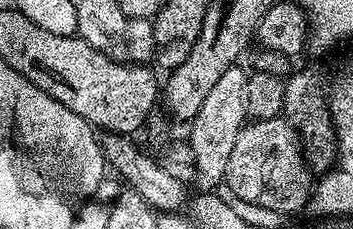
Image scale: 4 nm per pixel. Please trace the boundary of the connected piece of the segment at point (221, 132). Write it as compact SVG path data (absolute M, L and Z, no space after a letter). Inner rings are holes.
M244 65L227 68L227 72L223 72L221 79L211 87L211 93L207 100L203 100L197 115L188 123L187 144L193 149L193 162L197 166L195 186L198 186L198 191L216 191L217 185L220 187L225 181L227 163L231 160L235 139L239 137L239 132L249 118L248 87L249 74Z

